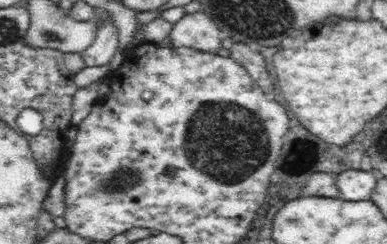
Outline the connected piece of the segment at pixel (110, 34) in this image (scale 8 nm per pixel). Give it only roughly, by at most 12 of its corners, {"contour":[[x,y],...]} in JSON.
{"contour":[[100,23],[80,52],[85,68],[103,68],[117,52],[117,29]]}

